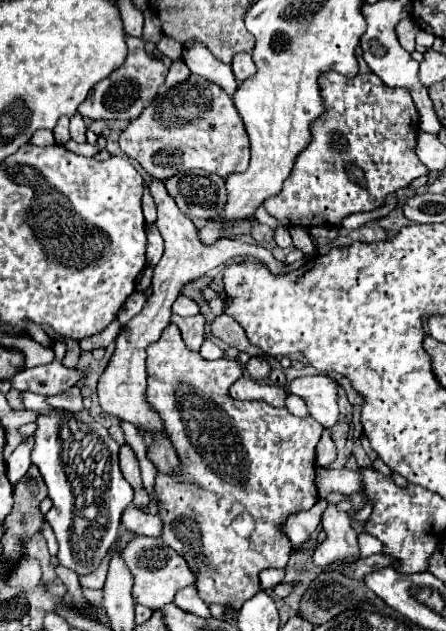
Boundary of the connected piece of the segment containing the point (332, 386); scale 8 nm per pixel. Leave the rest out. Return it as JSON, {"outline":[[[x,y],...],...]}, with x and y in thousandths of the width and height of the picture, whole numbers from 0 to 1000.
{"outline":[[[733,593],[679,596],[652,605],[648,624],[679,628],[693,643],[693,659],[702,659],[724,678],[747,678],[760,650],[756,650],[756,602]]]}

